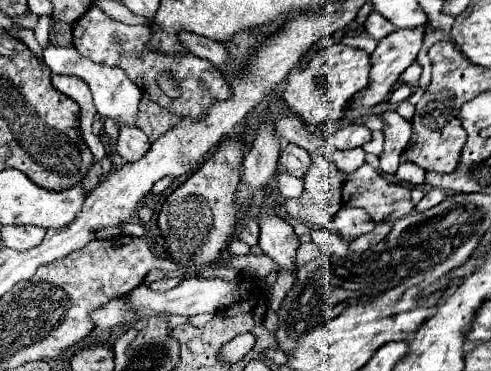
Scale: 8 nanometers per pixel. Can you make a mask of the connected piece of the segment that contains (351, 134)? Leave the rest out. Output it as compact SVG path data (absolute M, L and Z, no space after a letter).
M347 124L343 128L339 128L333 136L333 144L339 150L347 150L347 148L359 148L365 146L371 140L371 130L363 124Z

